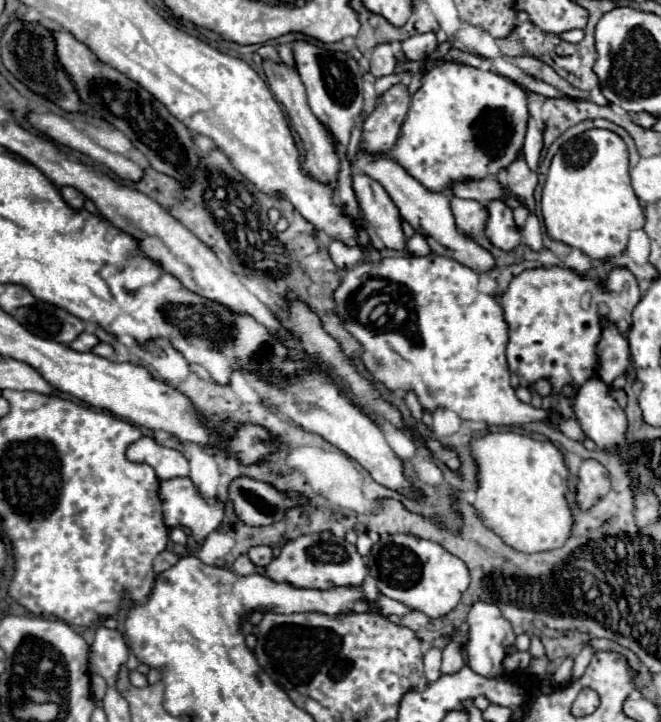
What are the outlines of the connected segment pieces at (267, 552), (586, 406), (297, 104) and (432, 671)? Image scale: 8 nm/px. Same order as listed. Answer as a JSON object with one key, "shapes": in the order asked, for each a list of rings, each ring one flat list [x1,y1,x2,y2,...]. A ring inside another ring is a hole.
{"shapes":[[[254,546,248,550,248,558,258,568,266,568,272,562,272,548,270,546]],[[592,376,588,378,576,392,576,396,572,398,572,410,584,430,584,434,596,442,598,448,608,448,608,450,616,450,616,446,624,444,624,430,628,426,626,422,626,414,624,408,616,402,616,398,610,394,608,384,598,378]],[[266,60,262,62,262,70,266,74,266,80,268,80,268,86,270,90,274,92,276,100,286,108,294,128,298,130,300,138,304,140,304,146,306,146,306,162,304,162,304,168,308,174,312,174,314,178,322,180,322,182,328,182,332,186,336,186,336,180,338,180,338,168,340,168,340,156,336,154,336,148,334,148,334,142,332,142,332,136,324,130,324,126,320,124,320,120,312,114,308,102,306,102,306,90,304,90,304,84,300,82,300,76,298,72,284,64,284,62,272,62,272,60]],[[428,648,424,652,424,670,426,670,426,678,428,682,434,682,442,676,440,672,440,660,442,660,442,650,440,648]]]}

